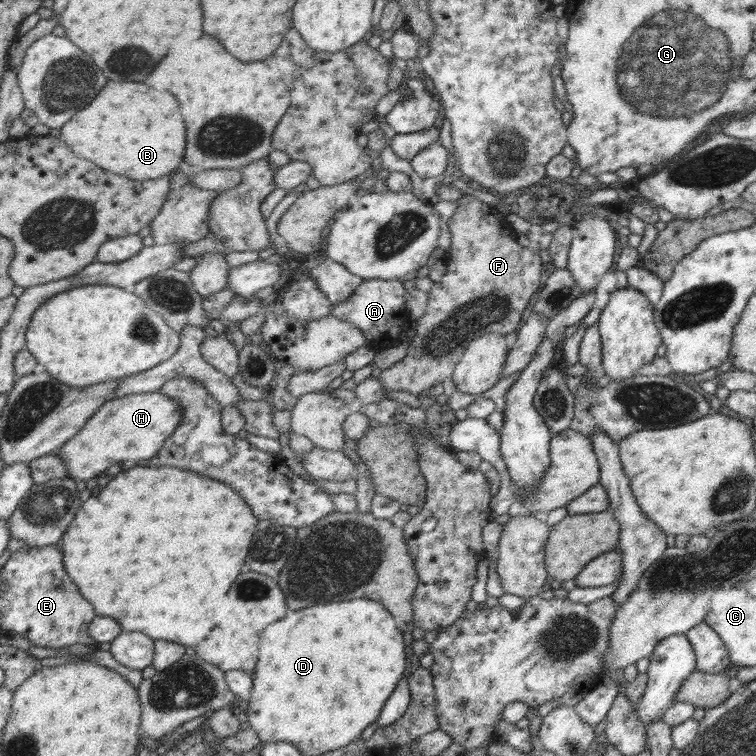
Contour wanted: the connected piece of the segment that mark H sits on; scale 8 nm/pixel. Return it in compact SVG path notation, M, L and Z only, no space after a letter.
M156 392L128 394L108 400L88 423L57 452L68 467L68 478L85 482L125 460L148 460L181 424L184 409L176 400Z

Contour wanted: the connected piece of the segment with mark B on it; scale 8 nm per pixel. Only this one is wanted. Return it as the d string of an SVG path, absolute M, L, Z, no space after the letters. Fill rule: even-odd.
M106 82L92 104L60 130L60 137L76 156L131 179L162 178L184 160L186 126L176 96L166 90L158 92L144 82Z

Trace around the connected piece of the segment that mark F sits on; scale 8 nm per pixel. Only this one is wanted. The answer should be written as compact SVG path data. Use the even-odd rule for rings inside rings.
M464 193L456 200L456 212L448 220L446 228L451 235L450 249L446 252L448 262L446 274L435 282L430 289L426 312L417 322L417 332L411 339L410 346L402 361L382 372L378 372L378 380L390 391L404 391L418 396L432 390L434 385L444 382L453 376L462 354L470 343L480 336L490 333L514 335L530 298L540 288L542 282L542 260L537 251L520 246L516 240L517 233L510 230L506 214L496 208L480 202L472 195Z

